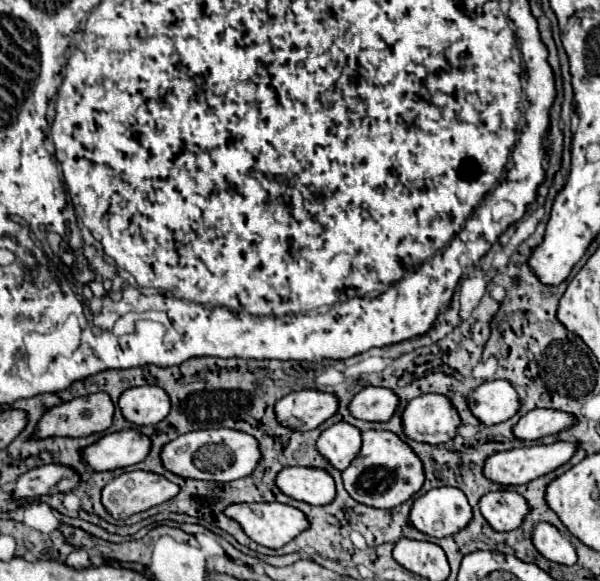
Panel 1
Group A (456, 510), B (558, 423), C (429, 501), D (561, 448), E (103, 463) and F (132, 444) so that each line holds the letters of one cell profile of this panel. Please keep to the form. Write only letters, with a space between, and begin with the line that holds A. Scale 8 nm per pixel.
A C
B
D
E F

